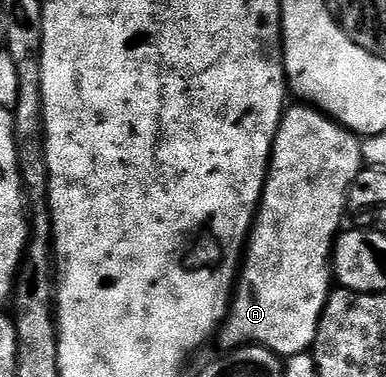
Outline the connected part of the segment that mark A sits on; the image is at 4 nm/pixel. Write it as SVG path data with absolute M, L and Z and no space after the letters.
M291 104L284 109L271 146L271 165L267 168L263 198L255 211L231 304L221 326L227 348L254 344L272 350L274 354L290 356L302 355L314 347L319 317L333 290L333 243L344 225L347 189L353 184L353 176L357 176L364 166L360 139L328 118L322 110L306 104Z

